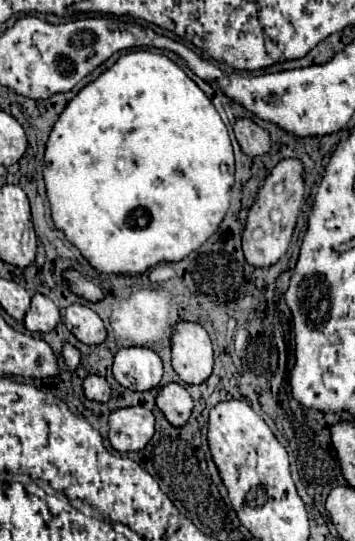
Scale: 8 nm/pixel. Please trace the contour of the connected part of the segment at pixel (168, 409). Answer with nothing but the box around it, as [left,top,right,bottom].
[156,384,192,426]

